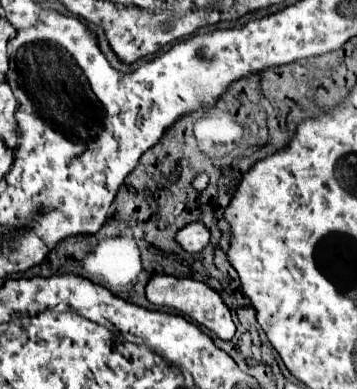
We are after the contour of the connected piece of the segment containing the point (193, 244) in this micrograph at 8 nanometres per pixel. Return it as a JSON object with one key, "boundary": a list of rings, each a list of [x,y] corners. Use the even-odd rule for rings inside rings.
{"boundary":[[[188,223],[176,233],[176,241],[188,253],[198,253],[208,245],[210,233],[202,223]]]}

